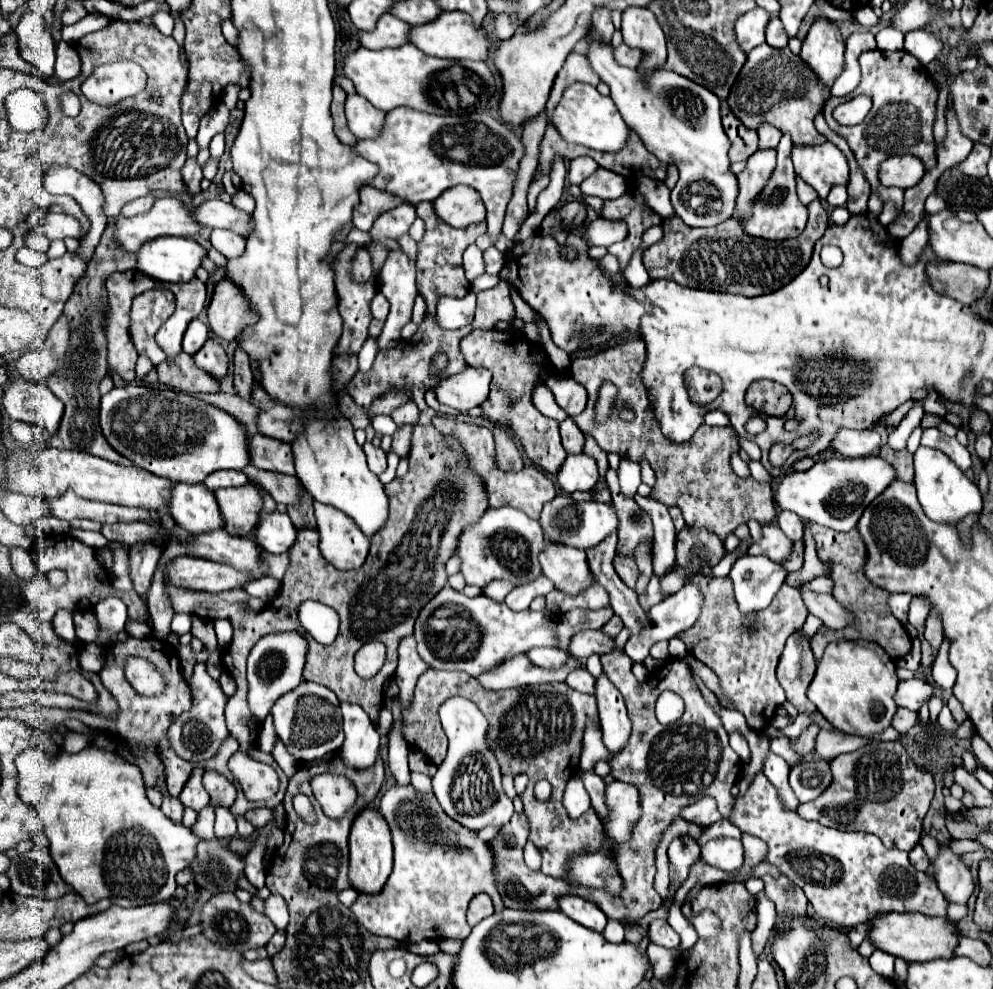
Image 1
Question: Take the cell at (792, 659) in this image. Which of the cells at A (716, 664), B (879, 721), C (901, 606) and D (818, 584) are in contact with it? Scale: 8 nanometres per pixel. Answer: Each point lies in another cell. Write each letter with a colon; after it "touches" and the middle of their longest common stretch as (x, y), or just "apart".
A: touches (778, 662)
B: touches (809, 685)
C: apart
D: apart

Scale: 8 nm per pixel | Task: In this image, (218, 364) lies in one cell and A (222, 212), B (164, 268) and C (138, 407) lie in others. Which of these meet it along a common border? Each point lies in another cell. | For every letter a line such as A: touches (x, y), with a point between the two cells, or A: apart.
A: apart
B: apart
C: apart

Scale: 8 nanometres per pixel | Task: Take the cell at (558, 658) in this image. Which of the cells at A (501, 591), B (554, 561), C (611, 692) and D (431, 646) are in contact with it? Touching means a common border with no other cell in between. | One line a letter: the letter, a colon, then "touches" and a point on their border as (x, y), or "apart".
A: apart
B: apart
C: apart
D: touches (542, 647)

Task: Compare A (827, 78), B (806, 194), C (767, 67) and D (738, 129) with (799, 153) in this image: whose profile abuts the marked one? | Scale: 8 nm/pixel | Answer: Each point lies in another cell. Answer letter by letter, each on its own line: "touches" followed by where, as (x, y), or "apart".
A: apart
B: touches (807, 184)
C: touches (810, 145)
D: apart

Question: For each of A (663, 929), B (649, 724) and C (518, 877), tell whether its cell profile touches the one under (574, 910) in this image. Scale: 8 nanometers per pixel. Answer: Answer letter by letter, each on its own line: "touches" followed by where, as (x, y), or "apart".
A: apart
B: touches (592, 901)
C: touches (559, 895)

